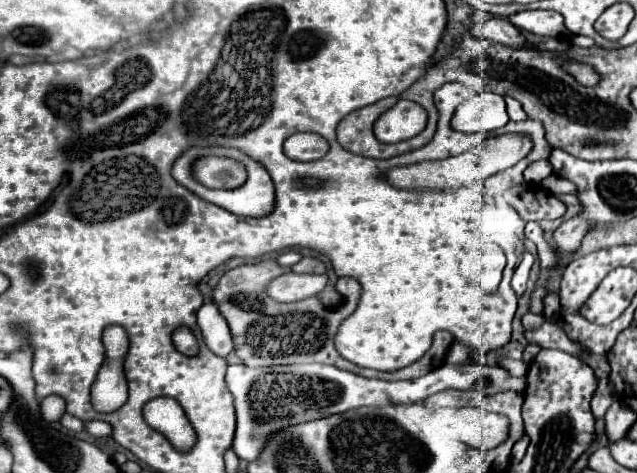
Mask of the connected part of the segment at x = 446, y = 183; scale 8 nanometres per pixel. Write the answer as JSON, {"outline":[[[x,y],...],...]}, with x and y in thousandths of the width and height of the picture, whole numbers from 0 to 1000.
{"outline":[[[783,281],[765,290],[752,311],[743,319],[730,319],[724,328],[695,336],[695,340],[670,340],[658,349],[642,349],[642,353],[620,353],[608,366],[608,378],[620,395],[639,395],[639,400],[708,400],[708,395],[724,395],[736,391],[755,378],[765,378],[796,353],[805,353],[815,345],[827,323],[834,319],[834,290],[827,281]]]}

